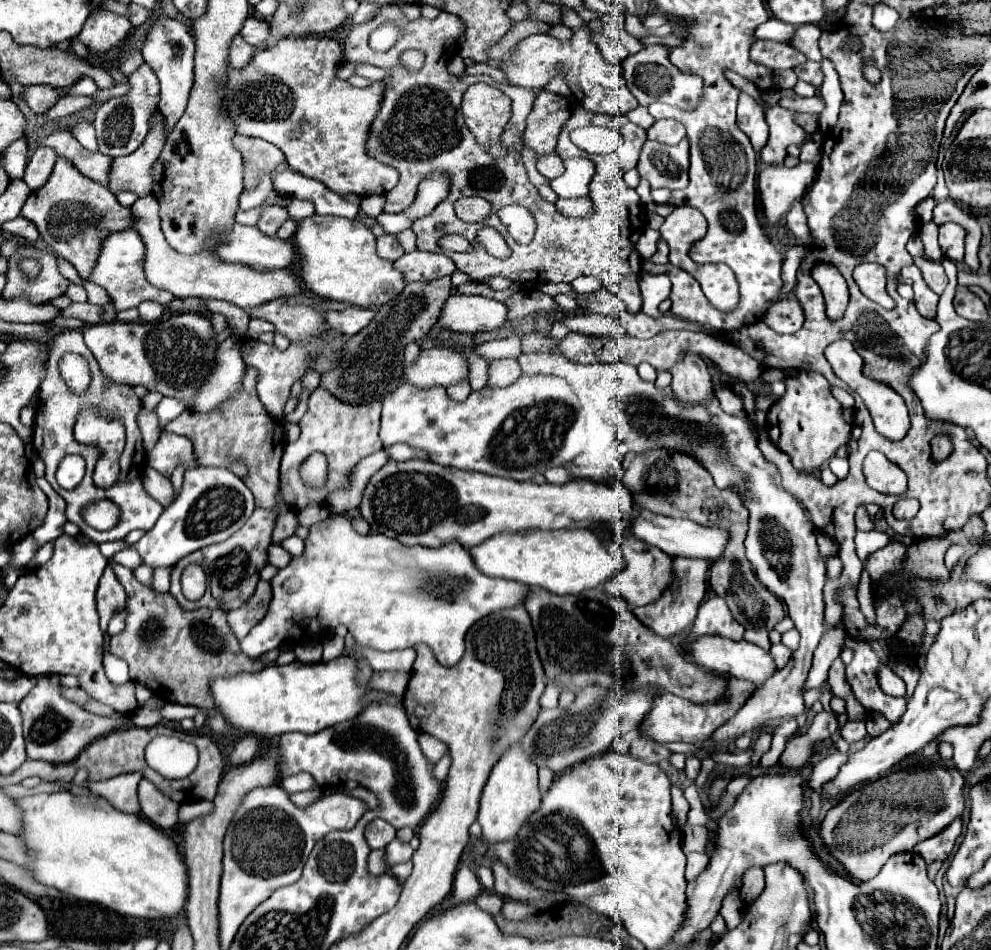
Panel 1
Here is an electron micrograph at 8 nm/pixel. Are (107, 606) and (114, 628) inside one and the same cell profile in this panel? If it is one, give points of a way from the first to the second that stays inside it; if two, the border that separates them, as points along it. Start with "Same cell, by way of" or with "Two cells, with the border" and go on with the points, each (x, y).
Two cells, with the border (106, 634), (107, 627), (109, 626), (112, 616), (118, 610), (121, 610), (123, 609), (123, 607), (125, 607)

